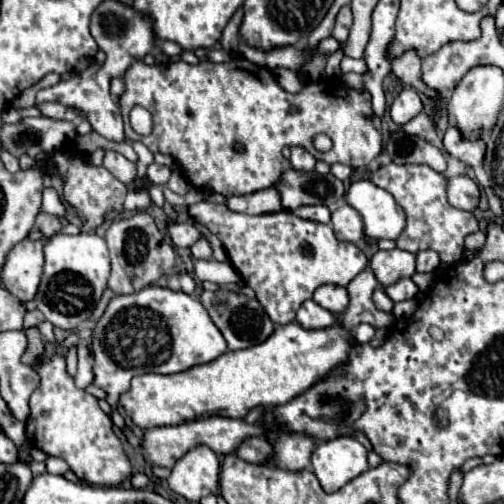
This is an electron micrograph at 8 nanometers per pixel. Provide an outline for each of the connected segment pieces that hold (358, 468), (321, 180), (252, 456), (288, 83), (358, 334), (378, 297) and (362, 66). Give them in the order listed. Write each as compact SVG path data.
M350 435L322 441L312 451L312 469L326 491L336 491L368 471L366 447Z
M288 169L284 171L276 187L282 195L282 207L286 211L294 211L300 205L332 207L336 201L344 197L344 185L332 173L318 175L316 171L300 173L300 171Z
M248 437L236 447L236 455L248 463L264 463L270 453L270 443L264 437Z
M276 69L274 75L278 77L278 83L290 91L290 93L296 93L300 91L300 75L294 73L294 71L288 71L288 69Z
M362 323L362 325L358 325L358 329L354 331L354 337L356 337L358 343L370 343L370 341L374 339L374 327Z
M382 289L374 291L374 305L376 305L380 311L386 311L386 313L392 313L392 309L394 309L394 301L392 301Z
M342 59L342 71L354 71L354 73L364 73L366 71L366 61L364 59Z

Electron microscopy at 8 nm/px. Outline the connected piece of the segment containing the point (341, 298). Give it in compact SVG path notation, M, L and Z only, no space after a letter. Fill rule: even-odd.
M326 285L326 287L318 287L318 291L312 297L318 305L326 307L328 311L332 311L334 315L342 315L350 303L350 295L346 287L334 287L334 285Z

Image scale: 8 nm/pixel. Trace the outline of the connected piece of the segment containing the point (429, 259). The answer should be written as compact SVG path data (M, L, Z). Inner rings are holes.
M428 249L428 251L418 251L416 253L416 271L418 273L428 273L428 271L436 271L440 265L440 257L436 251Z

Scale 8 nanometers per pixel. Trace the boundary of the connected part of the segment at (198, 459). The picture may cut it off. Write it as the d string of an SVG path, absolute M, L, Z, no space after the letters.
M198 445L176 461L168 477L168 485L178 495L190 501L200 501L210 493L218 493L218 475L218 455L210 447Z

